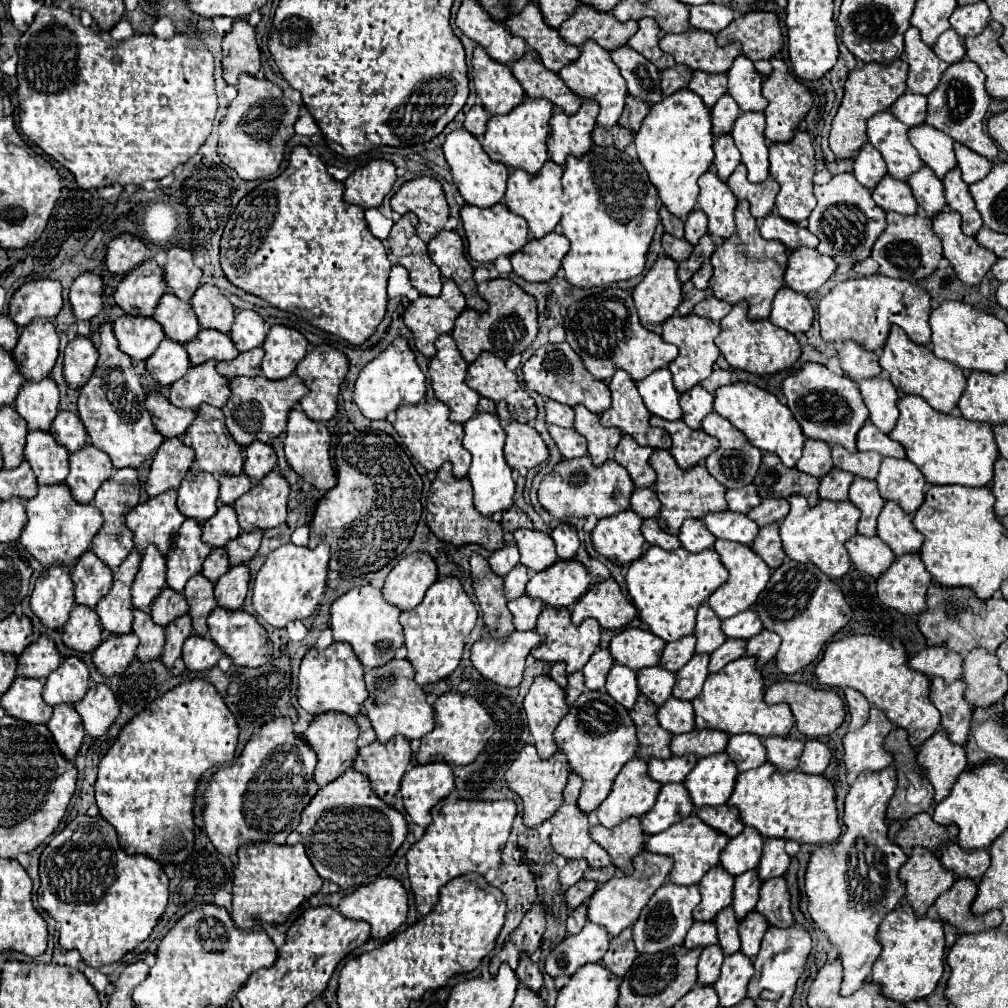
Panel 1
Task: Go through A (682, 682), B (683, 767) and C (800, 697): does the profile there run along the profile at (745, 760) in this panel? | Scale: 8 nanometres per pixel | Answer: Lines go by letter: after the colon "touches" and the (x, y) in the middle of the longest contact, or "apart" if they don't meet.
A: apart
B: apart
C: apart

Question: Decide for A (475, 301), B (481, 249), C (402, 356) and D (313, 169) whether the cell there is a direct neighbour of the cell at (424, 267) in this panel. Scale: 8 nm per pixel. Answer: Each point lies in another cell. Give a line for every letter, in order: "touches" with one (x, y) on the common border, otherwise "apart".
A: touches (433, 262)
B: apart
C: apart
D: touches (387, 248)

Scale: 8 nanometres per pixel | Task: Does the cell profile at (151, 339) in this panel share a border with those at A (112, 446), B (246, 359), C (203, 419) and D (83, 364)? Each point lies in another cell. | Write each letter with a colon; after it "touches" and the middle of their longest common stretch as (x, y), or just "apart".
A: touches (118, 344)
B: apart
C: apart
D: apart

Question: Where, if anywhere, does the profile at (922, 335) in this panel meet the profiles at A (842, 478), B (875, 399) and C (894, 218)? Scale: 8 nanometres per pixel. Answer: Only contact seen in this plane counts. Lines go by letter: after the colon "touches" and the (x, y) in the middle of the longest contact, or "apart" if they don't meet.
A: apart
B: apart
C: touches (897, 278)

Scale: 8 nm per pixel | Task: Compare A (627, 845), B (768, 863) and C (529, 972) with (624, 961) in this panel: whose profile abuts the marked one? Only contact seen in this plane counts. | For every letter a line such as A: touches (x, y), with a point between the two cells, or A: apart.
A: apart
B: apart
C: apart

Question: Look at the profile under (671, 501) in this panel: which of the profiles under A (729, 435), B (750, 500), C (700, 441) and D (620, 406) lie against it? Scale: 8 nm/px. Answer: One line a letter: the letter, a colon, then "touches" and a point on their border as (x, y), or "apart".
A: touches (714, 477)
B: touches (726, 499)
C: touches (679, 465)
D: touches (662, 448)

